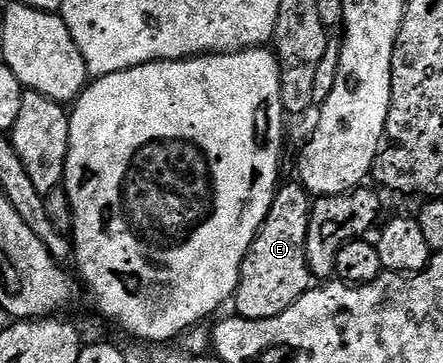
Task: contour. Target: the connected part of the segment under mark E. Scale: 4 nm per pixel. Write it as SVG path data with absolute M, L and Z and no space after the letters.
M286 184L276 191L269 206L269 214L259 227L253 246L249 246L247 257L239 271L233 305L235 304L234 311L246 320L277 318L313 286L305 250L313 200L302 184Z

